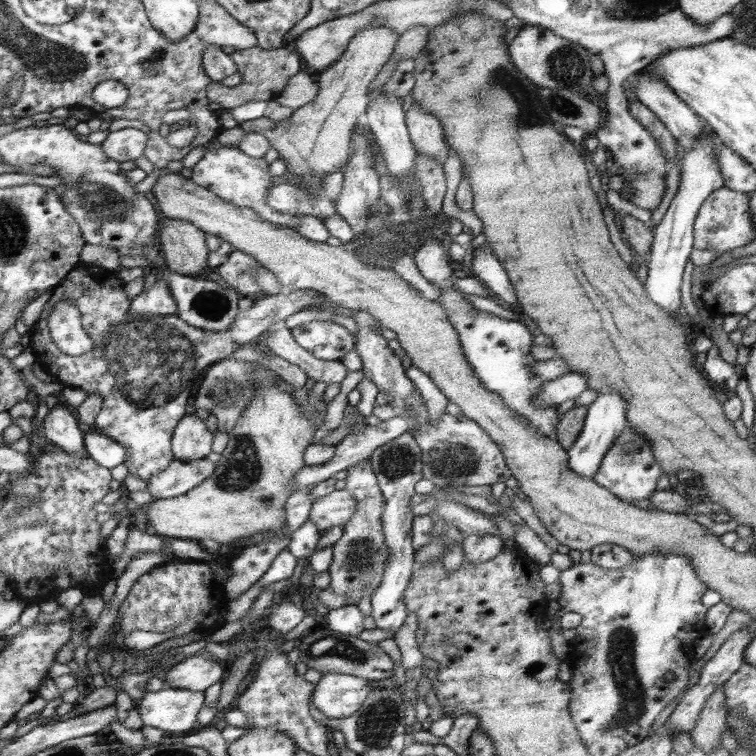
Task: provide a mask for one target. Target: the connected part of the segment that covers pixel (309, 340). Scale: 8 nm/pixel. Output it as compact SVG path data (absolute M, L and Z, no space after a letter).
M309 322L291 329L295 341L316 358L341 361L355 346L355 337L341 324L330 322Z

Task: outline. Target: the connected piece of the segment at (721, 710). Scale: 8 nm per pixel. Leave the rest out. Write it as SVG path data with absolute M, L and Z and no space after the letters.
M722 685L709 696L695 727L689 732L693 744L704 749L706 755L710 754L714 745L720 744L720 736L729 729L724 699L724 685Z

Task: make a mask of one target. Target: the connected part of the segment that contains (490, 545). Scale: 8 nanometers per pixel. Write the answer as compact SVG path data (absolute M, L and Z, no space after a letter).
M470 534L463 540L464 558L471 564L488 563L504 549L504 541L491 534Z

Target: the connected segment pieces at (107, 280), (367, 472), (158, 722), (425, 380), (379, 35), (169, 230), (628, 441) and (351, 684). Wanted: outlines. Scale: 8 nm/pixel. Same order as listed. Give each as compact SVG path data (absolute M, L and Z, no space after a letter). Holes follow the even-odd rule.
M80 262L62 283L52 289L51 296L45 303L39 319L31 327L29 346L34 352L35 360L58 382L68 387L80 388L86 392L87 396L103 396L102 409L96 416L94 429L104 433L126 449L122 473L134 474L147 483L152 476L166 470L174 458L171 448L174 428L182 422L185 415L190 413L188 404L186 404L190 390L184 390L190 384L190 380L194 380L206 366L212 366L214 363L232 358L232 356L235 358L235 352L243 347L243 344L258 340L260 335L276 323L284 322L290 315L295 315L296 312L307 308L309 304L319 298L319 292L301 290L290 294L265 294L254 298L254 305L248 310L239 312L228 330L211 333L207 329L194 328L176 313L166 316L129 314L131 300L124 293L124 285L120 281L119 274L116 274L114 270L106 270L106 268L100 268L94 264ZM65 299L72 300L81 312L83 330L94 339L98 350L70 356L59 349L52 340L47 320L55 306Z
M369 458L352 466L346 477L346 490L358 501L354 518L343 526L343 535L332 547L332 562L328 567L330 588L334 594L345 596L345 605L358 605L360 598L372 596L383 580L391 548L383 533L384 497L378 476Z
M164 688L159 692L147 692L136 708L143 726L159 728L169 734L186 734L186 730L198 725L198 712L204 706L204 692L187 689Z
M410 366L405 369L405 375L414 381L415 388L421 393L423 400L426 401L428 408L426 411L431 414L431 420L438 420L444 415L449 403L447 396L432 382L427 374L424 374L419 368Z
M384 25L366 27L352 37L340 59L317 73L319 92L310 104L297 109L283 121L260 117L239 126L245 133L256 132L270 142L284 160L286 173L302 177L302 182L292 185L306 190L308 196L322 196L324 178L347 167L356 120L369 106L370 84L395 52L399 35Z
M165 218L159 228L166 267L184 276L203 278L208 273L206 233L191 222Z
M628 425L603 458L601 467L593 479L604 485L604 488L611 489L617 497L630 503L631 500L647 499L652 495L662 471L662 465L656 460L652 445L635 432L635 428L629 428Z
M326 673L315 685L311 701L327 718L347 719L362 707L372 692L385 684L347 673Z

